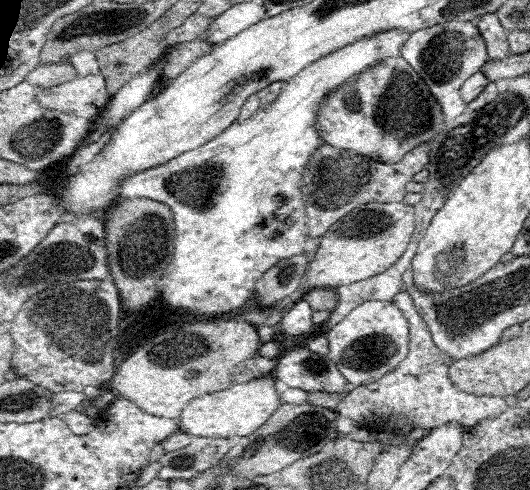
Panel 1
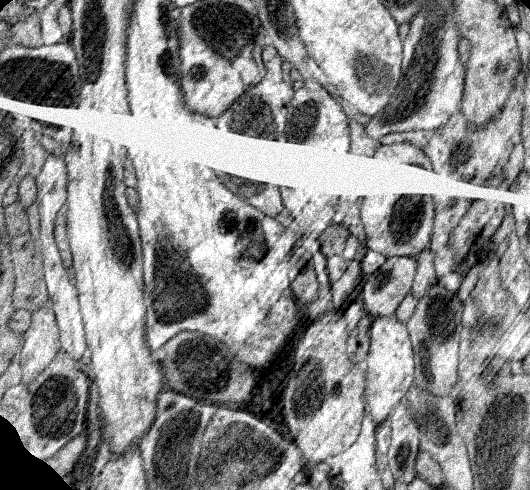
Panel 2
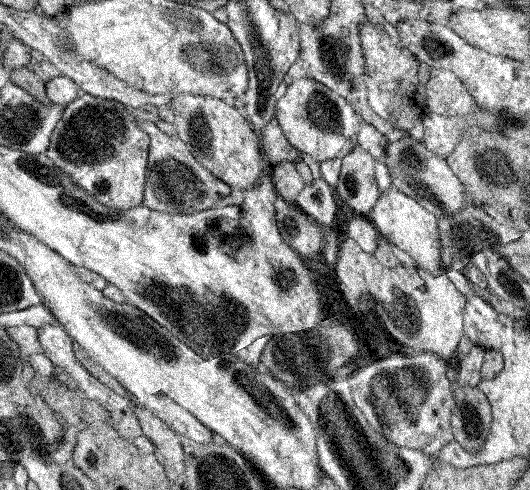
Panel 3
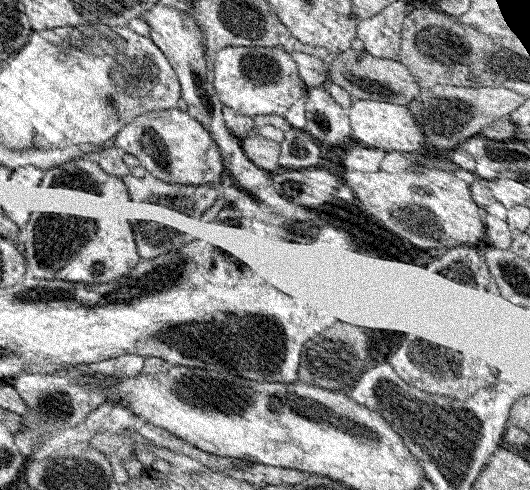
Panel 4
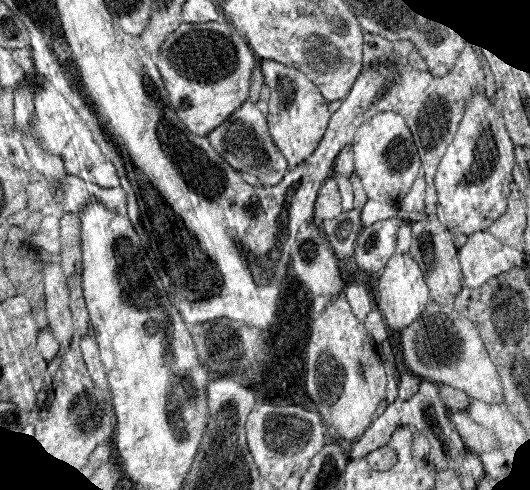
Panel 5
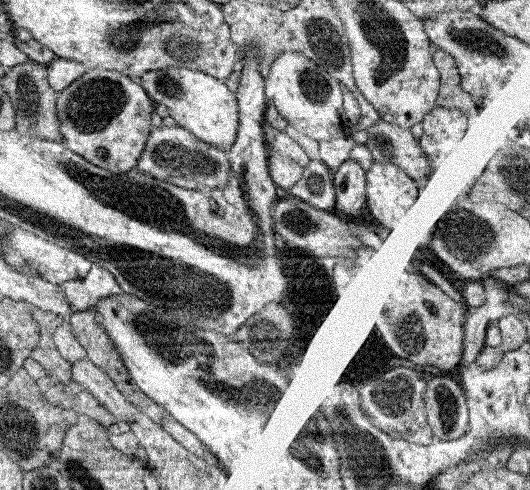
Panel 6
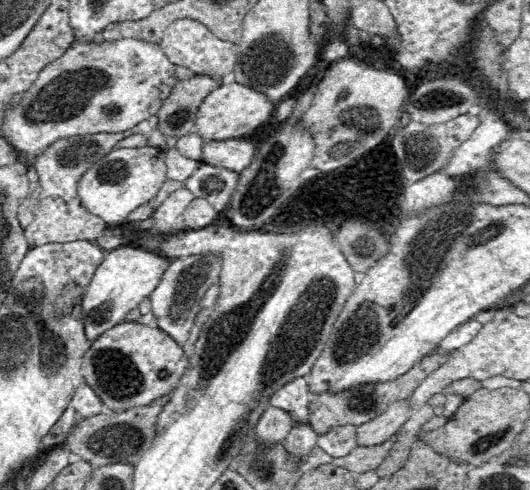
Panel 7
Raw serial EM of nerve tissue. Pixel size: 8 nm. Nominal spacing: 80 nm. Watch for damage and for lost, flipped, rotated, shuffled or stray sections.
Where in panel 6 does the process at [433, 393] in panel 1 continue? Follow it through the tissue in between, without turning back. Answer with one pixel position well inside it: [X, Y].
[314, 28]

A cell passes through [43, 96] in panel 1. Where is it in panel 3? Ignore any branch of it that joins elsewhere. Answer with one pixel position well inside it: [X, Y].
[168, 450]

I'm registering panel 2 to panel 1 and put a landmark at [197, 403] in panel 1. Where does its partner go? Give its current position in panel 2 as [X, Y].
[364, 400]

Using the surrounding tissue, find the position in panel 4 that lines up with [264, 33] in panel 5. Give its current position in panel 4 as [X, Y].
[83, 124]

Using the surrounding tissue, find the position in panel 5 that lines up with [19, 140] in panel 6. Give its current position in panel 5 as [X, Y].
[128, 45]

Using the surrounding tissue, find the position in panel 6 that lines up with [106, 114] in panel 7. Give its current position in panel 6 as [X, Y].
[367, 65]

